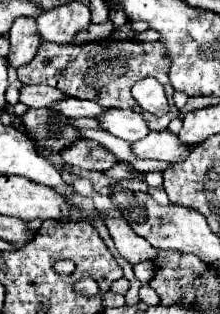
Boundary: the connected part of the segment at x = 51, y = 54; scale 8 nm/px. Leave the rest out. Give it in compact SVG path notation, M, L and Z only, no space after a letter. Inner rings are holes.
M97 41L87 45L59 45L59 43L41 43L33 61L17 69L17 77L23 85L51 85L63 91L69 97L77 99L91 99L99 103L101 107L119 107L119 109L131 109L145 117L151 131L163 131L167 129L169 121L179 115L179 109L173 103L173 87L169 83L169 67L171 57L167 55L167 49L161 41L155 43L139 43L139 41ZM155 77L167 93L169 99L169 113L163 117L155 117L147 111L143 111L137 101L131 97L131 87L145 79Z

